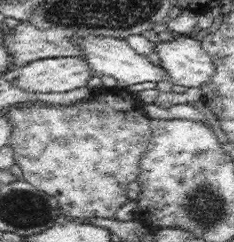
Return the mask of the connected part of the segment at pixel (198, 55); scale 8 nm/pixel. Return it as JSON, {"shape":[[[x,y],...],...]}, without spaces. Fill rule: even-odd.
{"shape":[[[193,35],[178,36],[174,41],[154,43],[156,60],[168,73],[169,81],[186,88],[201,88],[216,74],[216,66]]]}

